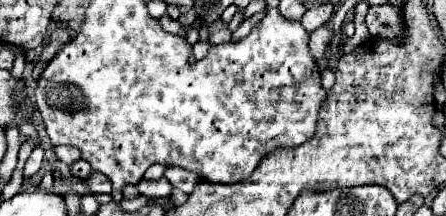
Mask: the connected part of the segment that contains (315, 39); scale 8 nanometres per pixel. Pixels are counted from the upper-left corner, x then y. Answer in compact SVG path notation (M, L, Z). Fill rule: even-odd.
M321 26L321 28L317 28L313 34L309 34L309 50L311 50L315 62L327 56L331 36L333 36L333 32L331 32L329 26Z

